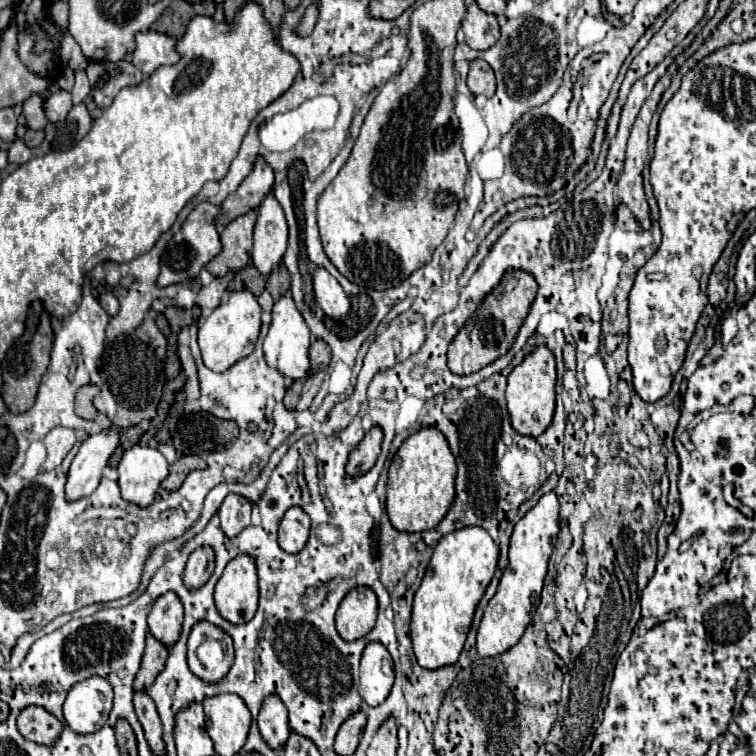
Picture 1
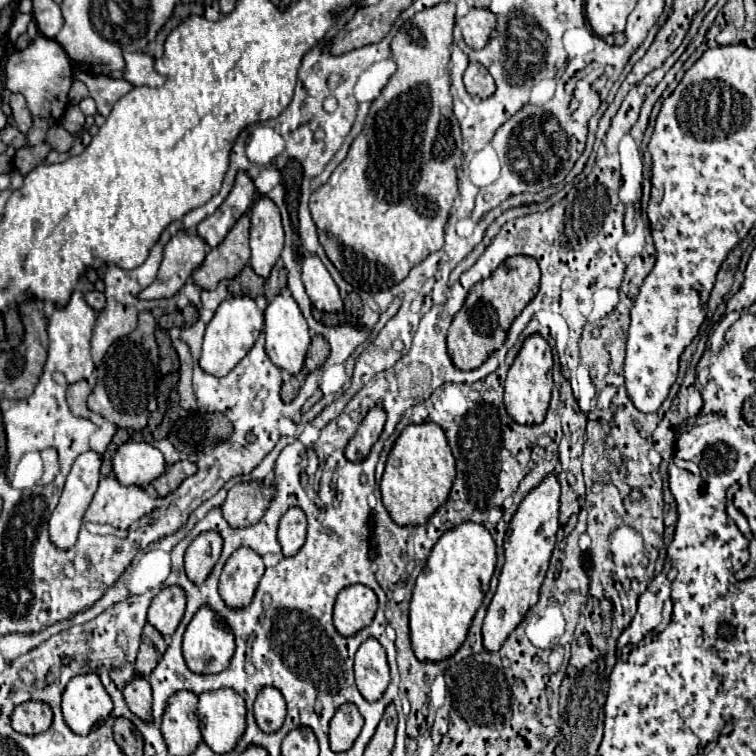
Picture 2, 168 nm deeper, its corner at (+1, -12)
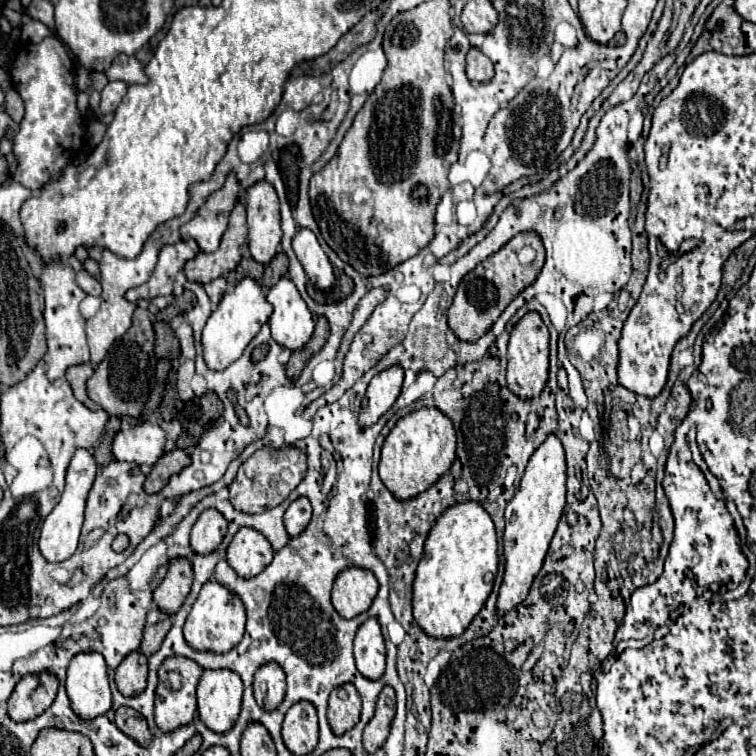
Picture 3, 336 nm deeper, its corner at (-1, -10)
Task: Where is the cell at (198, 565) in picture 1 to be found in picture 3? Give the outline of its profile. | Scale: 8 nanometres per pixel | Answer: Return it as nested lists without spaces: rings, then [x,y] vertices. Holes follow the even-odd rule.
[[[205,510],[191,530],[191,548],[195,554],[207,556],[215,552],[227,532],[227,520],[217,510]]]

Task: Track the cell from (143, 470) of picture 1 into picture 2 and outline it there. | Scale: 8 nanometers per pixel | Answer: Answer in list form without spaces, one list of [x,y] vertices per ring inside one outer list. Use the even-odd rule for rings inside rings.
[[[125,442],[113,456],[113,472],[121,484],[145,486],[165,472],[165,460],[159,448],[149,442]]]

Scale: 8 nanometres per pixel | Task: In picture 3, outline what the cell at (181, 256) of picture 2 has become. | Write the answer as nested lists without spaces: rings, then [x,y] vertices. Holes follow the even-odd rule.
[[[193,238],[163,246],[159,252],[159,262],[149,282],[129,290],[125,298],[129,298],[129,302],[137,302],[137,300],[153,300],[157,296],[173,294],[173,282],[177,274],[183,270],[185,262],[193,260],[197,254],[199,254],[199,246]]]

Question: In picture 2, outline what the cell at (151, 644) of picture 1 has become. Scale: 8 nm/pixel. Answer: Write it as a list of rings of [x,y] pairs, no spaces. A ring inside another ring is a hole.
[[[145,624],[141,648],[139,648],[137,662],[135,662],[135,672],[139,676],[147,676],[157,666],[157,662],[165,650],[167,650],[165,636],[157,628],[153,628],[151,624]]]

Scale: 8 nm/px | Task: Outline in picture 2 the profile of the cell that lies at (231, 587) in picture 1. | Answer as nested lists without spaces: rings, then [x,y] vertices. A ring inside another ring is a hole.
[[[237,548],[219,576],[219,594],[231,608],[243,608],[251,602],[255,588],[265,572],[263,558],[251,548]]]

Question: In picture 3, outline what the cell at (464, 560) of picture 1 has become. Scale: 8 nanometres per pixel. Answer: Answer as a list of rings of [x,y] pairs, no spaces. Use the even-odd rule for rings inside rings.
[[[477,502],[451,506],[435,522],[413,582],[413,616],[431,638],[455,638],[465,632],[493,590],[497,574],[497,536],[491,516]]]

